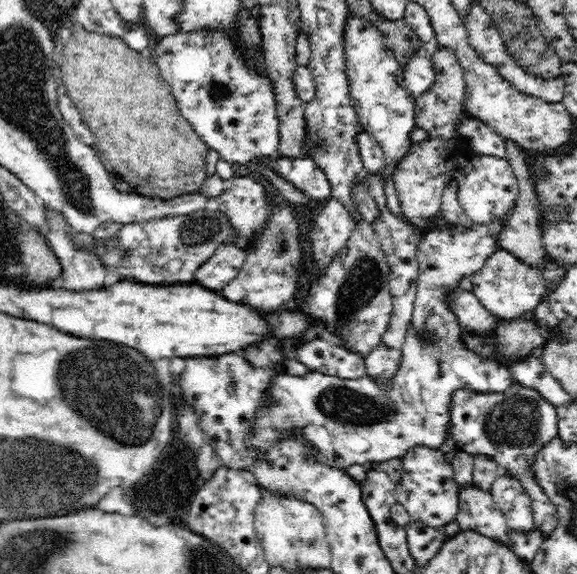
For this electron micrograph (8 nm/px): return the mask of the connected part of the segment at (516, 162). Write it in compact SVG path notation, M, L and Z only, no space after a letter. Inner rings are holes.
M505 139L506 156L508 163L512 166L512 171L517 178L519 184L519 191L516 197L516 202L513 206L514 212L511 213L510 218L504 222L504 228L500 230L498 237L498 247L502 250L508 250L510 254L522 259L525 263L533 264L540 267L546 260L546 251L543 248L542 234L537 226L537 207L534 205L533 185L530 183L529 168L525 160L525 154L520 152L514 145L513 140Z

